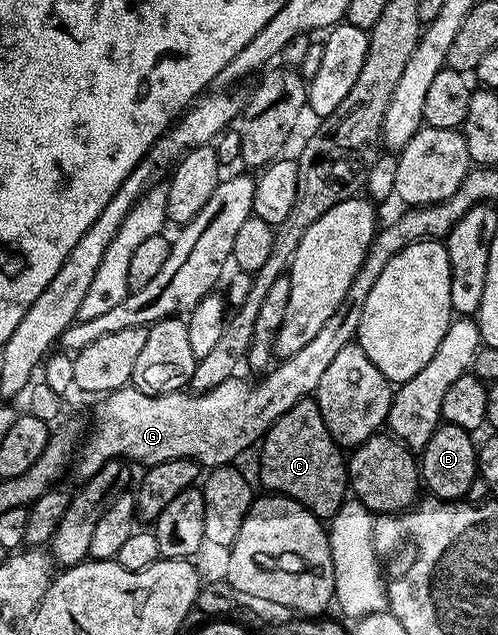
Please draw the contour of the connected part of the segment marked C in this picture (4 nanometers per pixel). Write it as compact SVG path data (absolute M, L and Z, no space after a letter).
M315 399L303 400L286 410L264 436L260 450L260 480L269 493L289 496L321 518L335 516L350 488L346 456L326 430Z

